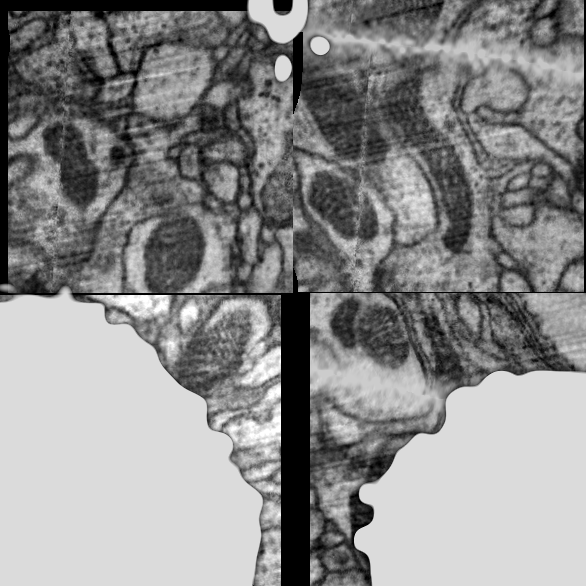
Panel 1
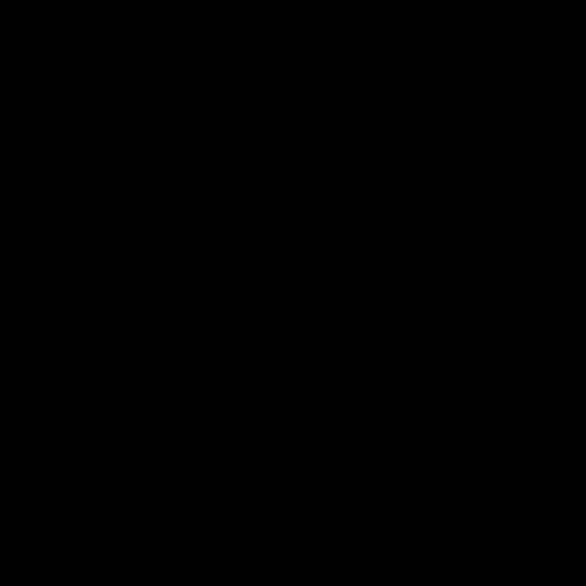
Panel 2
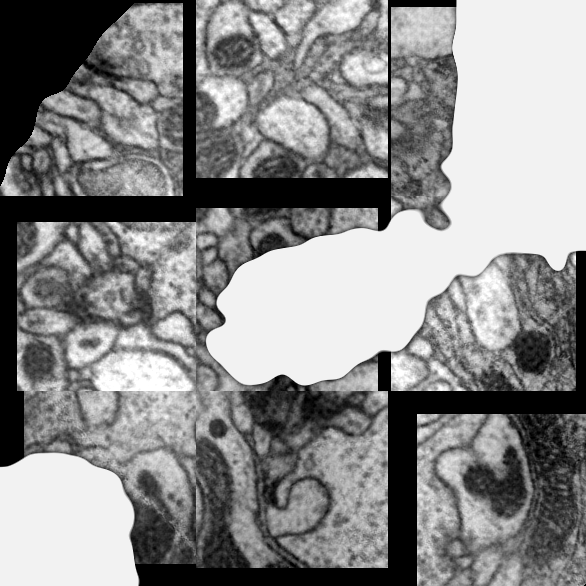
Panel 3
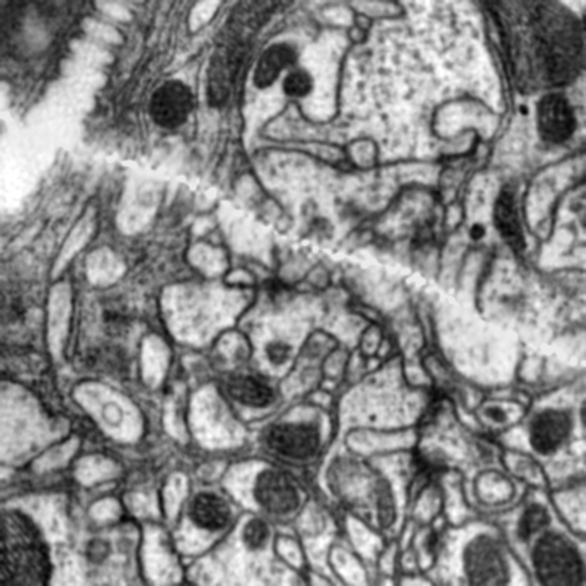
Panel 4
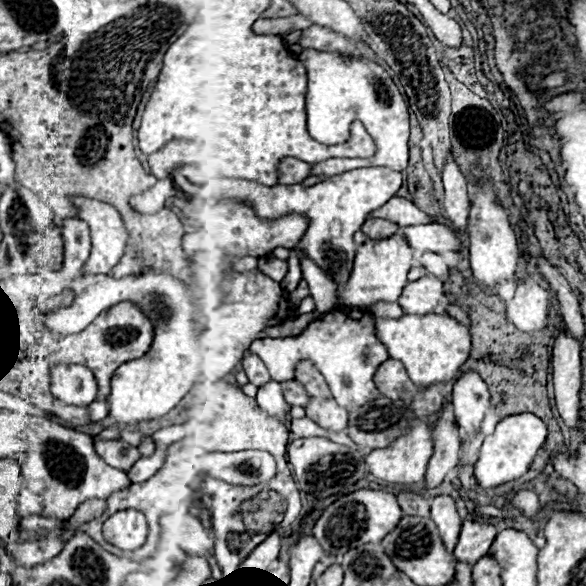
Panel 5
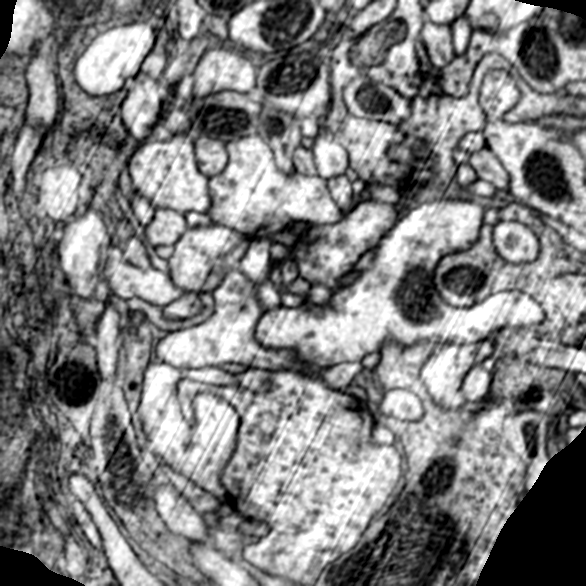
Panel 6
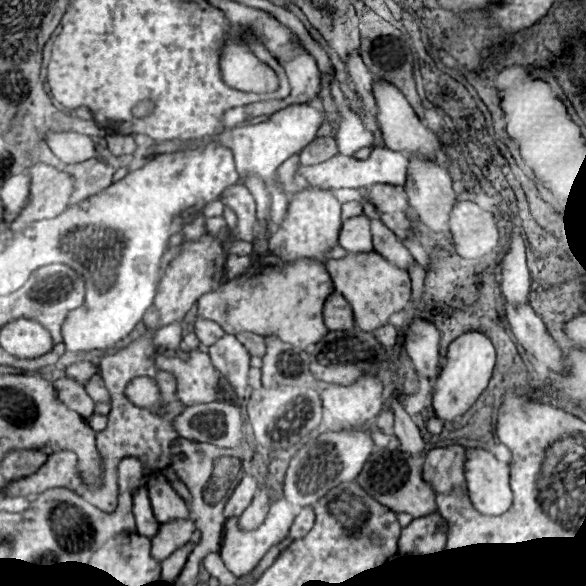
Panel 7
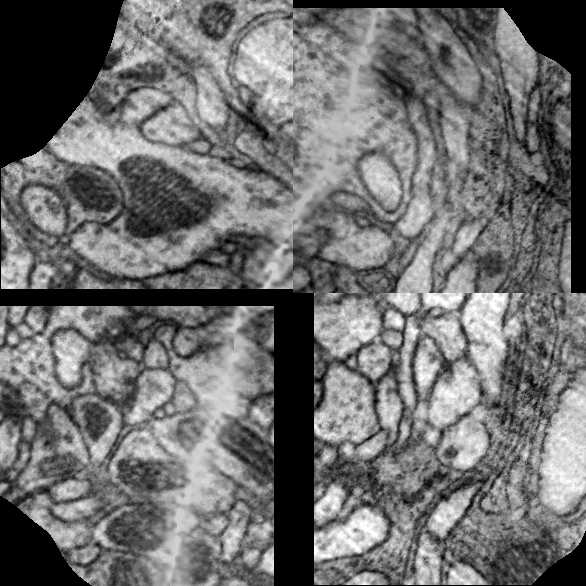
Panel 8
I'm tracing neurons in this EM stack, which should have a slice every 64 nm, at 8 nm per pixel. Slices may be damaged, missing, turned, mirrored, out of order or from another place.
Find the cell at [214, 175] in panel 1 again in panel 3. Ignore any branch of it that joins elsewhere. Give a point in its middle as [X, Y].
[92, 243]

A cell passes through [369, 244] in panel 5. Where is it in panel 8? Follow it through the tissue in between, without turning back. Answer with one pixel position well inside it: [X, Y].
[339, 332]

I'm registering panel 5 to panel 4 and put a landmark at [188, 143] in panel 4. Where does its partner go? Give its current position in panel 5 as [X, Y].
[458, 165]

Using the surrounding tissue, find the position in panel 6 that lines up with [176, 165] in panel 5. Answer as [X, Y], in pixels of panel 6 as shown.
[368, 435]

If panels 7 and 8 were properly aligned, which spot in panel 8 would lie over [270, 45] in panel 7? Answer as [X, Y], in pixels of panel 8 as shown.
[415, 171]

